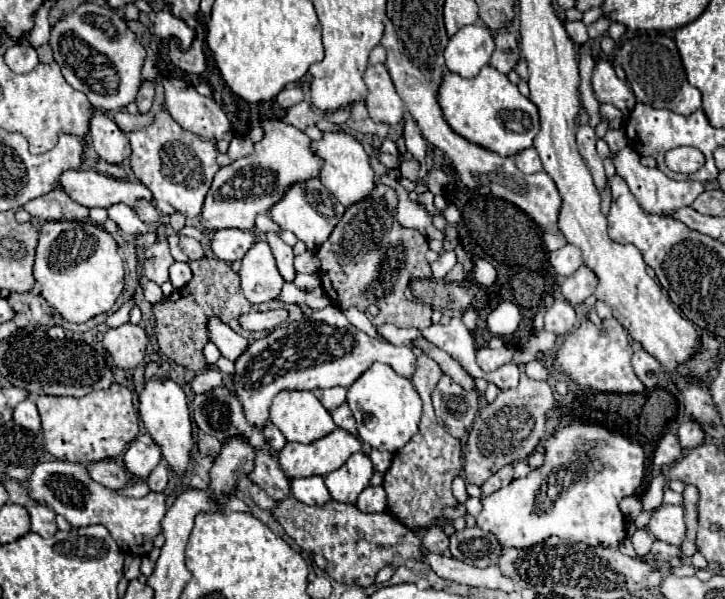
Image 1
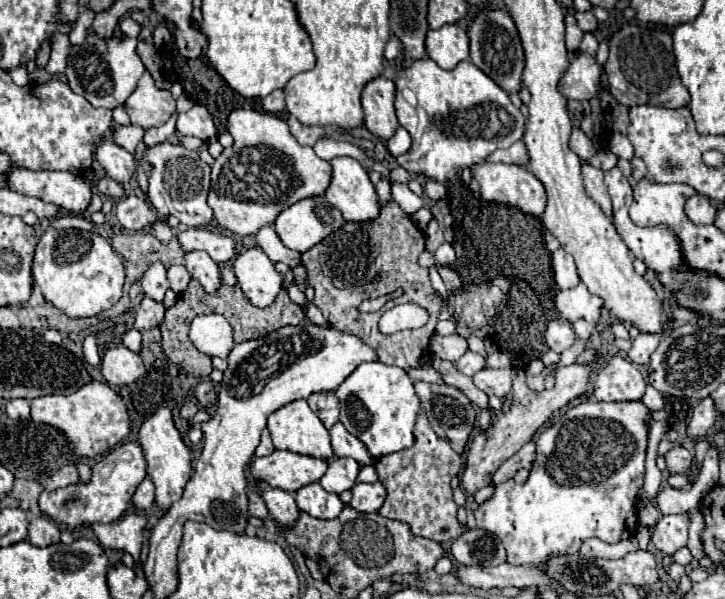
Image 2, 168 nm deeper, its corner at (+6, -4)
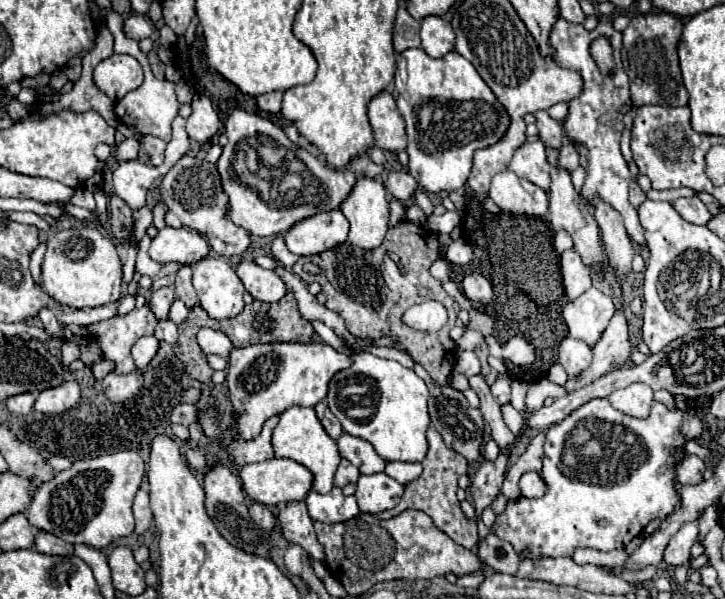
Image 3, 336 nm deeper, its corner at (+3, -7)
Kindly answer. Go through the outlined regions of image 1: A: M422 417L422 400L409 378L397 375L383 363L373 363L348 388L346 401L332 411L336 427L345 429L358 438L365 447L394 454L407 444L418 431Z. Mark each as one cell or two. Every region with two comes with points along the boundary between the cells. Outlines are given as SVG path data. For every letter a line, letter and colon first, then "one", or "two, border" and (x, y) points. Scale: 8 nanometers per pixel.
A: two, border (346, 399), (355, 420), (358, 435)

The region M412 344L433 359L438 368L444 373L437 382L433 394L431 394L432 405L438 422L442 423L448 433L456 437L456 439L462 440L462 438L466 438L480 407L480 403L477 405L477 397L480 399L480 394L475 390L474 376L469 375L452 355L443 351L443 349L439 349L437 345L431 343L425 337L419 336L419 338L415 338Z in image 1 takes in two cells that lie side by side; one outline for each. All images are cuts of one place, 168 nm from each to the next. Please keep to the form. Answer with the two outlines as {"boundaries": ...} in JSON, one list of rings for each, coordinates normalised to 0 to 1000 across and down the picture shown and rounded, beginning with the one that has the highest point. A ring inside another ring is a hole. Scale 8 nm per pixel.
{"boundaries":[[[[582,561],[572,564],[568,574],[571,574],[572,581],[579,583],[586,593],[597,599],[597,603],[603,606],[604,614],[607,614],[614,626],[622,629],[625,636],[630,638],[632,643],[636,643],[636,646],[644,651],[655,651],[654,628],[647,626],[647,623],[636,613],[633,603],[629,603],[623,593],[611,586],[611,583],[606,583],[603,576]]],[[[614,624],[603,638],[594,658],[599,689],[604,705],[629,733],[646,728],[662,679],[658,663],[662,666],[661,654],[636,646]]]]}

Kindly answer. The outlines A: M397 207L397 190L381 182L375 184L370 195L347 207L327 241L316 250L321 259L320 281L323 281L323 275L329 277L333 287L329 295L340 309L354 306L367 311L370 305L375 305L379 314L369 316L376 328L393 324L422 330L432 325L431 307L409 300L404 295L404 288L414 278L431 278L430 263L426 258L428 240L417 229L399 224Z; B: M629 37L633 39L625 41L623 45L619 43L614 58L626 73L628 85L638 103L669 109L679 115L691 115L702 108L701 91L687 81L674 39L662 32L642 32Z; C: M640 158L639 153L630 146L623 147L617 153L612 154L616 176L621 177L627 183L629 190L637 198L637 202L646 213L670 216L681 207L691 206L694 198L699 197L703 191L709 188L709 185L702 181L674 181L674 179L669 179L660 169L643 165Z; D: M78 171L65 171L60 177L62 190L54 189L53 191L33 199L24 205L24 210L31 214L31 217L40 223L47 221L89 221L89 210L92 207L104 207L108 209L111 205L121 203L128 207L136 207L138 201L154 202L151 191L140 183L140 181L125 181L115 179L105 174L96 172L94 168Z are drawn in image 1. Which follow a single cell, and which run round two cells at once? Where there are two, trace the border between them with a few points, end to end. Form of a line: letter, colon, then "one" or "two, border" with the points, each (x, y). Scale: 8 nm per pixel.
A: one
B: one
C: one
D: two, border (61, 190), (75, 200), (89, 209)

